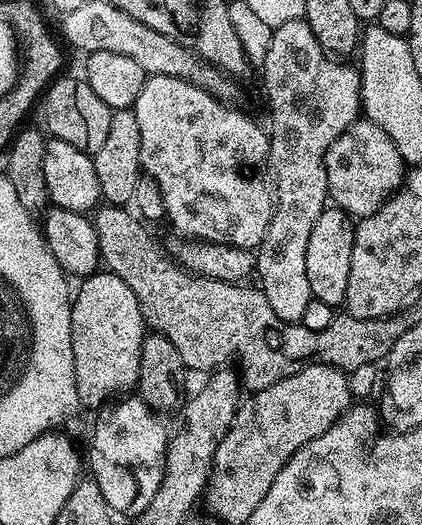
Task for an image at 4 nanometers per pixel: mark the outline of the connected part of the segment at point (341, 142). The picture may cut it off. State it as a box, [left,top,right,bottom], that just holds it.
[325,119,405,218]

